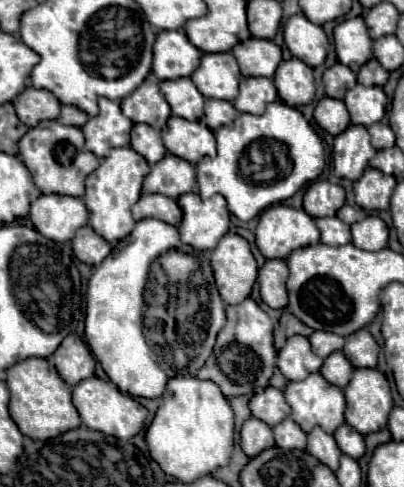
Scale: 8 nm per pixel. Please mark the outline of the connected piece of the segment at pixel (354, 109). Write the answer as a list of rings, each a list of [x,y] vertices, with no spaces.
[[[357,84],[347,92],[345,96],[345,106],[351,116],[351,124],[361,124],[361,126],[371,126],[379,122],[385,114],[387,106],[387,96],[383,88],[367,88],[363,84]]]

